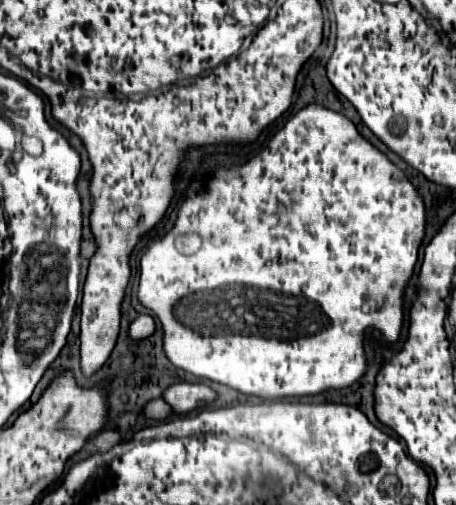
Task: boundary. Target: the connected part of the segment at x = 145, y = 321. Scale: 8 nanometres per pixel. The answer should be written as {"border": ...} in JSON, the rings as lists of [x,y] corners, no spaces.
{"border":[[[140,315],[132,325],[130,325],[130,337],[132,339],[146,339],[156,331],[156,323],[150,315]]]}

